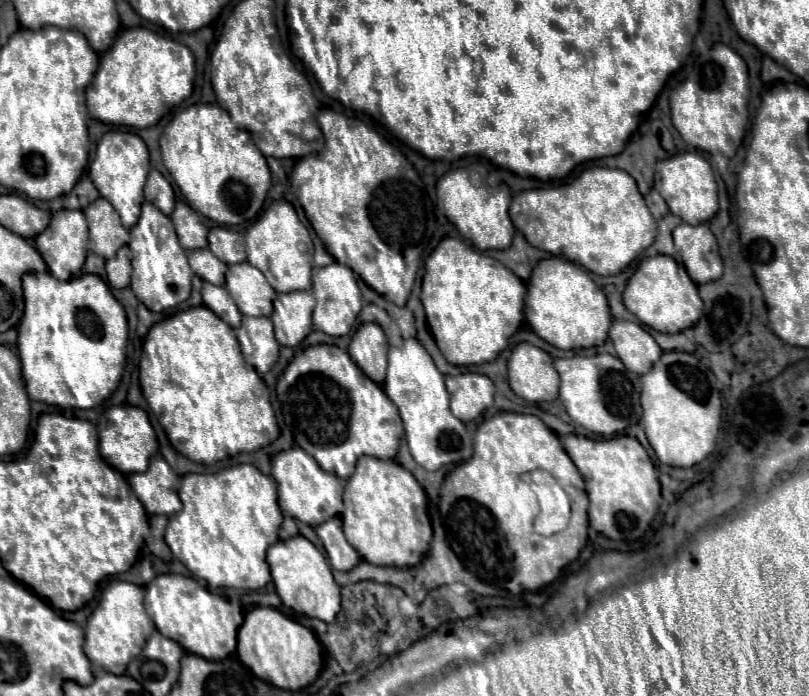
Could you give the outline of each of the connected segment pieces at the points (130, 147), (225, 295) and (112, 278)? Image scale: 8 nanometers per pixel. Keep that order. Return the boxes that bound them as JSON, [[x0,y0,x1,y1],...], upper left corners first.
[[89,130,149,228],[203,282,241,328],[107,246,131,288]]

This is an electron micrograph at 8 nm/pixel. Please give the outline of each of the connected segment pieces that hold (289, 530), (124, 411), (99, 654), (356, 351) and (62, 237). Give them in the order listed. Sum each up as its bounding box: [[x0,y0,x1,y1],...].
[[279,516,297,540],[99,406,159,474],[83,580,155,676],[349,324,387,384],[35,210,89,280]]

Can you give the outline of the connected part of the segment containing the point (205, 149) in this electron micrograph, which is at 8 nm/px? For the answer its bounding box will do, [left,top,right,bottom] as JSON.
[161,104,271,226]

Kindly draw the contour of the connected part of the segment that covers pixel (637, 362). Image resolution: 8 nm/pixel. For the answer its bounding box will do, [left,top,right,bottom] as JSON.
[609,320,663,374]

